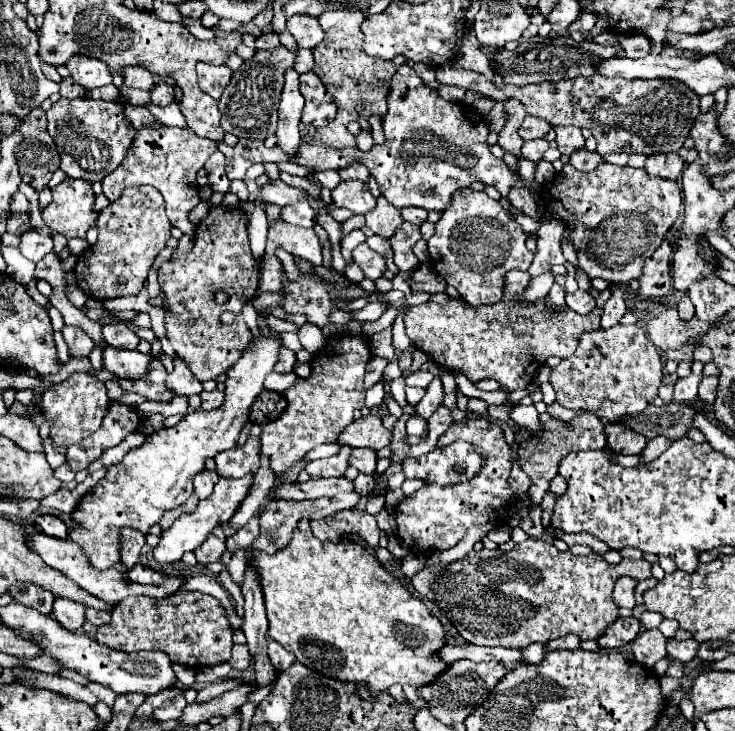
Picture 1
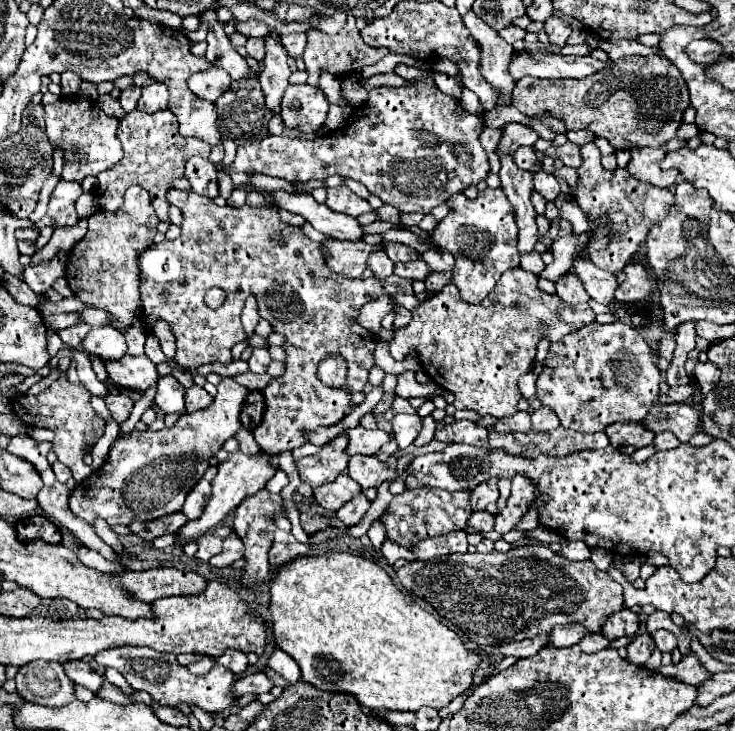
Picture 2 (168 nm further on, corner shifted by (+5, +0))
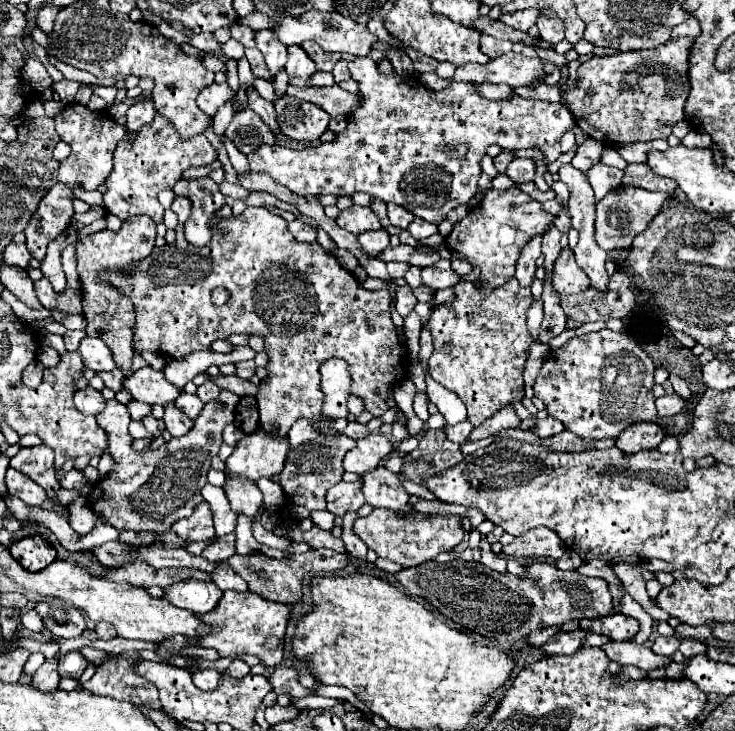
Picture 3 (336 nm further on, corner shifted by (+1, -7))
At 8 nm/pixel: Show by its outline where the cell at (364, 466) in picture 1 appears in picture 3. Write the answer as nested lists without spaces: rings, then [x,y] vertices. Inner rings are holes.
[[[384,466],[362,476],[362,492],[370,506],[386,508],[396,512],[398,516],[412,516],[414,508],[410,508],[410,496],[404,490],[402,482],[396,474],[386,470]]]

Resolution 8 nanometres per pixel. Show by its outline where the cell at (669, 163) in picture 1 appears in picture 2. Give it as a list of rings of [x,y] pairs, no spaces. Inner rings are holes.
[[[634,149],[626,169],[638,181],[644,181],[656,187],[672,187],[676,183],[678,171],[660,167],[660,161],[664,159],[664,155],[666,153],[660,149]]]

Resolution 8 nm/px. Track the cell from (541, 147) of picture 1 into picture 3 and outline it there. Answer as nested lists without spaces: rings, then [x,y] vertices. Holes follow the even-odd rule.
[[[514,158],[506,168],[506,174],[512,182],[530,182],[536,174],[536,164],[530,162],[530,158]]]

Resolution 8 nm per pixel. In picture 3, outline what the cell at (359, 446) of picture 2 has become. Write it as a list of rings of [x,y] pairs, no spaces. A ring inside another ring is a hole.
[[[380,432],[368,434],[362,440],[358,440],[354,450],[346,454],[344,470],[364,476],[366,472],[372,472],[374,468],[378,468],[380,460],[384,460],[390,452],[392,452],[392,442],[388,436]]]

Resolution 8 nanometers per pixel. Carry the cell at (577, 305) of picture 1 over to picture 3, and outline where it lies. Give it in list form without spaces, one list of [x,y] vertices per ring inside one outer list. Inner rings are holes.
[[[568,246],[560,250],[560,256],[554,262],[552,286],[558,294],[574,294],[574,292],[582,292],[590,286],[588,276],[576,266],[574,254]]]

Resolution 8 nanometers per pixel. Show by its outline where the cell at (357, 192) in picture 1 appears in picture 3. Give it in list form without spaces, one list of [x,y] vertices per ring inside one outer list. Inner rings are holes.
[[[352,206],[352,208],[344,210],[344,212],[340,212],[336,224],[340,228],[352,232],[352,234],[362,234],[366,230],[382,228],[378,216],[370,208],[364,208],[364,206]]]

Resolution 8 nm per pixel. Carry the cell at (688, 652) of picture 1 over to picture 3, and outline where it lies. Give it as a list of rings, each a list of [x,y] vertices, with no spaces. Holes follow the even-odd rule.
[[[658,636],[652,644],[652,650],[660,656],[672,656],[676,650],[678,650],[678,638],[664,638],[664,636]]]

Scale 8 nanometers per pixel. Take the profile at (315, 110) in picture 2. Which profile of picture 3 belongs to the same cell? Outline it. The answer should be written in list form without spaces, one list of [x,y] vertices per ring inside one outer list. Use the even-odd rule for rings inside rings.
[[[282,96],[274,106],[280,132],[288,138],[314,142],[328,130],[330,116],[320,106],[290,96]]]

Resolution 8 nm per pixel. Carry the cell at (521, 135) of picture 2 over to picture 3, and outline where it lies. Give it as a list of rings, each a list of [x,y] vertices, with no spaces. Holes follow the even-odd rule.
[[[502,150],[496,158],[494,158],[494,166],[496,166],[496,172],[502,174],[506,170],[506,166],[510,164],[510,160],[514,158],[514,154],[510,150]]]

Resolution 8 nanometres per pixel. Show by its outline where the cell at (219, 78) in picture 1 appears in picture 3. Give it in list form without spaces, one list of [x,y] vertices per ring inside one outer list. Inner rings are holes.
[[[226,82],[224,84],[210,84],[198,94],[198,106],[204,114],[214,116],[216,110],[232,98],[234,98],[234,92]]]

